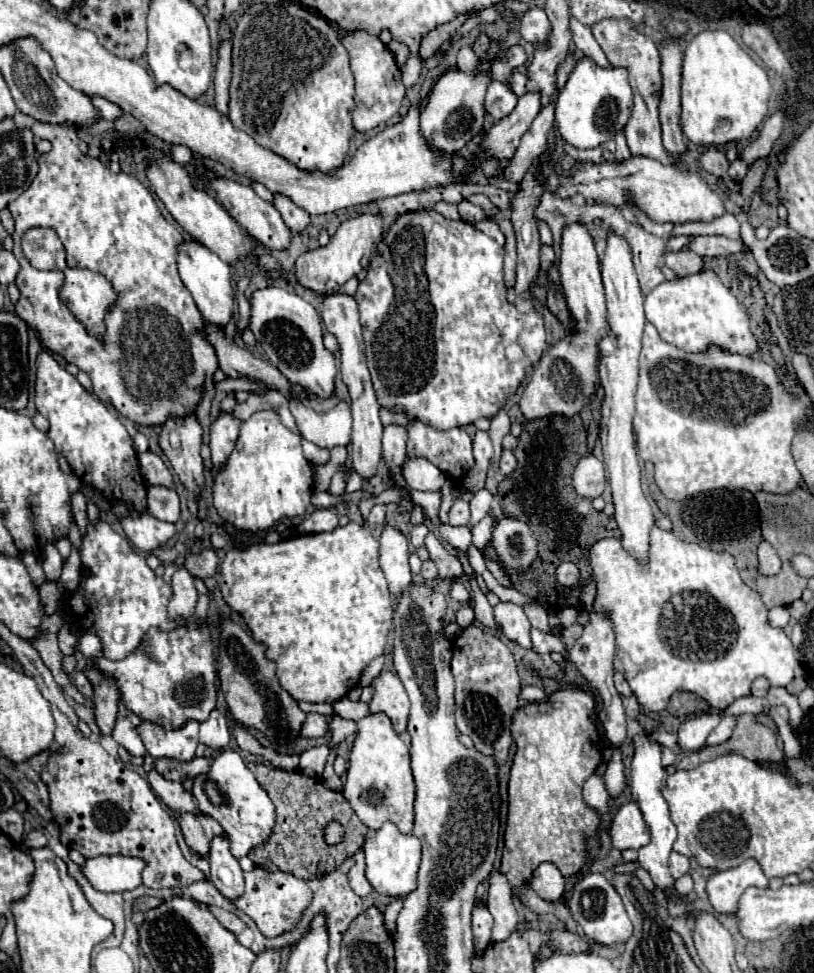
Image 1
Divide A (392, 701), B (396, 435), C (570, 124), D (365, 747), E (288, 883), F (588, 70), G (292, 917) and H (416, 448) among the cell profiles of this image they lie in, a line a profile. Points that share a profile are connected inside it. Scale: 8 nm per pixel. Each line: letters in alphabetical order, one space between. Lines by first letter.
A
B
C F
D
E G
H

